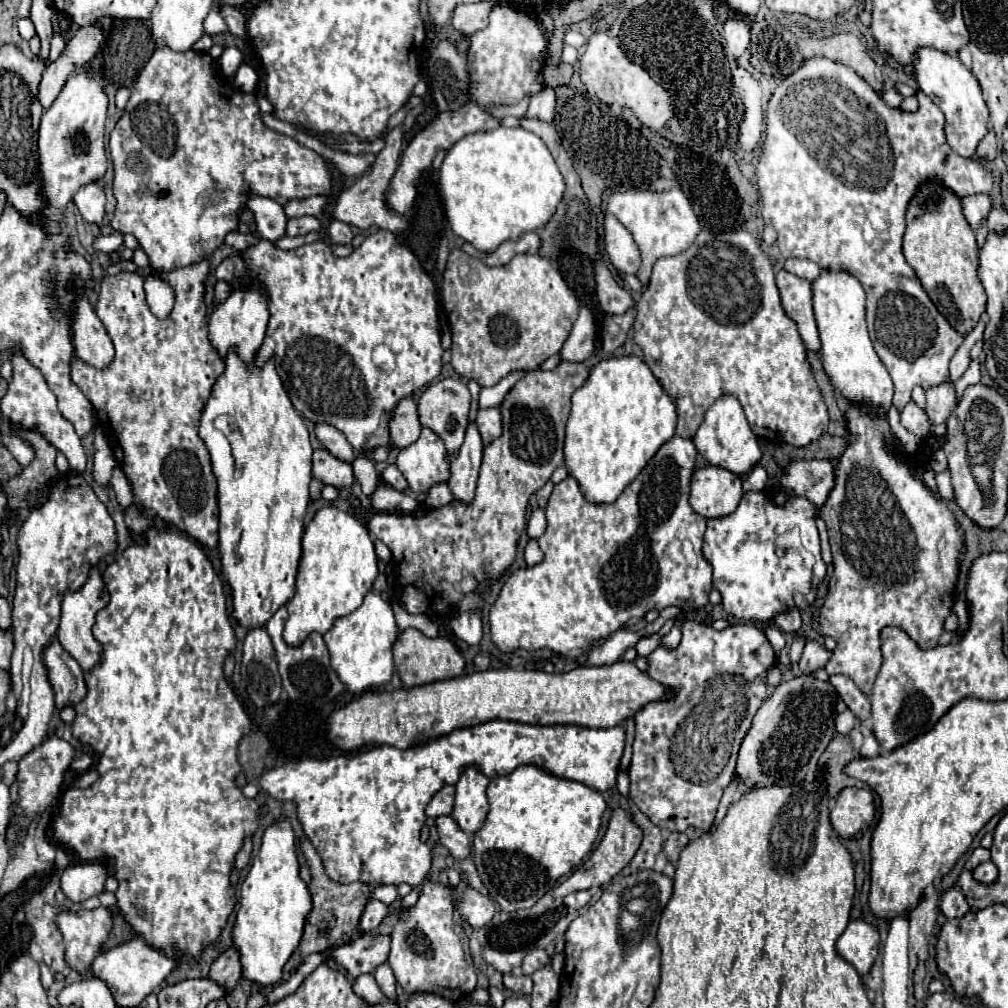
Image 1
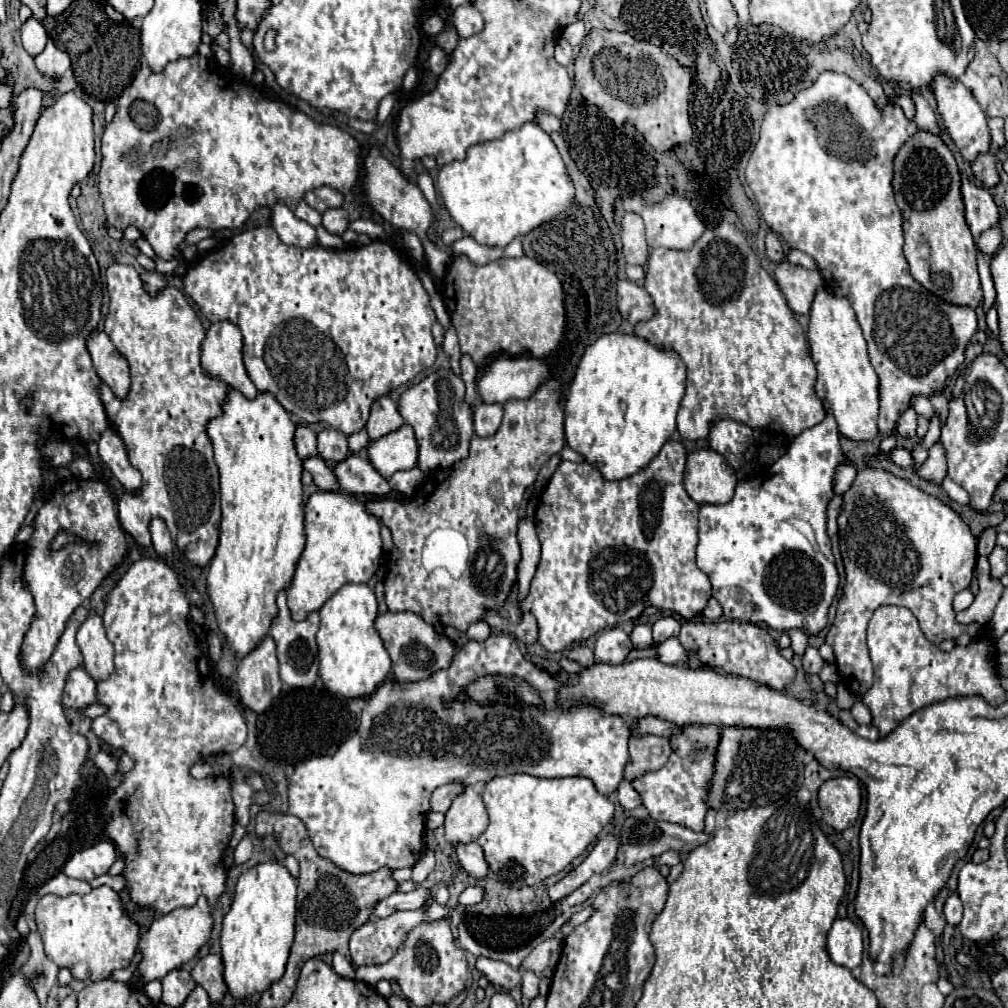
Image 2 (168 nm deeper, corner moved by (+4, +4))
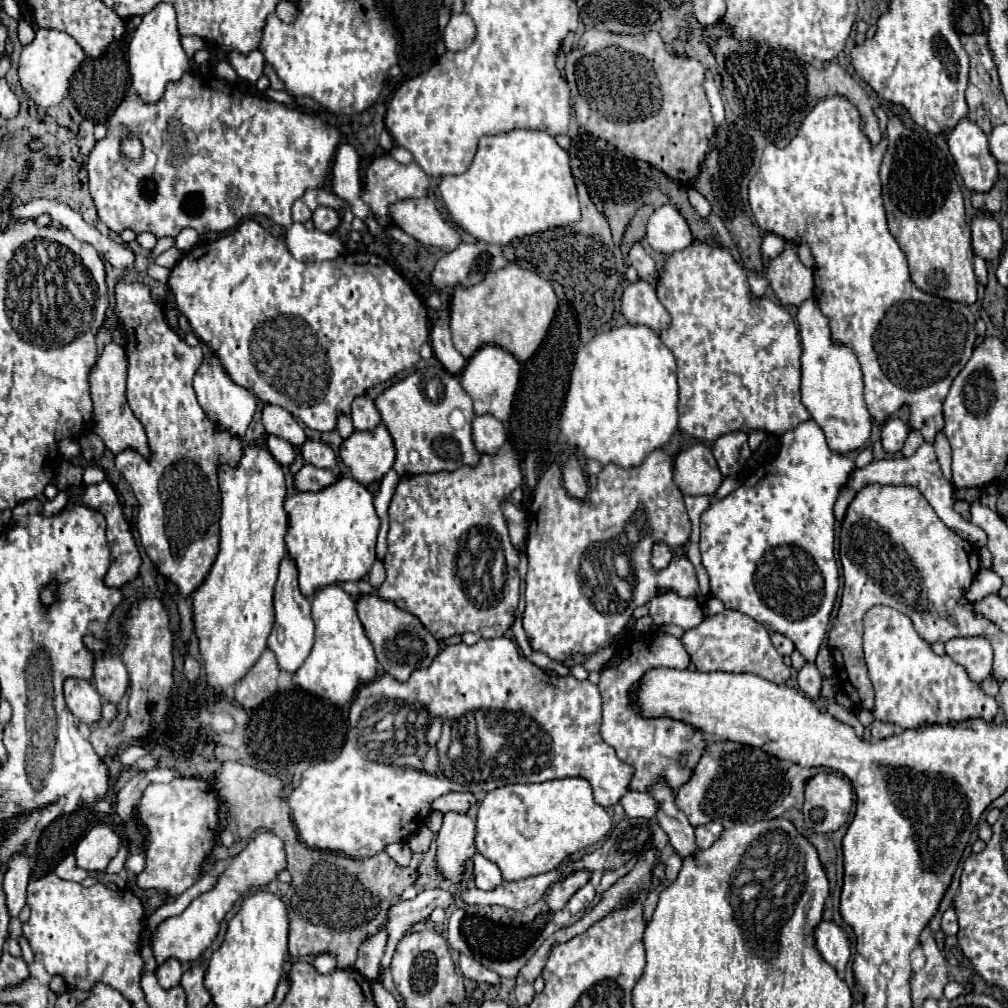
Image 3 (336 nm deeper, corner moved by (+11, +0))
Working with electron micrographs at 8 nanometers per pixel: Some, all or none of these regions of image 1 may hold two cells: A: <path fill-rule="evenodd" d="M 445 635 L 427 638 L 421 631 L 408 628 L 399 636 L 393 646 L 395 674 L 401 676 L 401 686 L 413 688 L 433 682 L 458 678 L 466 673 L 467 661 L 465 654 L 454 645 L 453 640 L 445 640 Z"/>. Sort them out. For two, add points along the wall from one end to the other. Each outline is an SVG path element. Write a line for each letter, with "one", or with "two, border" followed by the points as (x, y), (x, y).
A: one

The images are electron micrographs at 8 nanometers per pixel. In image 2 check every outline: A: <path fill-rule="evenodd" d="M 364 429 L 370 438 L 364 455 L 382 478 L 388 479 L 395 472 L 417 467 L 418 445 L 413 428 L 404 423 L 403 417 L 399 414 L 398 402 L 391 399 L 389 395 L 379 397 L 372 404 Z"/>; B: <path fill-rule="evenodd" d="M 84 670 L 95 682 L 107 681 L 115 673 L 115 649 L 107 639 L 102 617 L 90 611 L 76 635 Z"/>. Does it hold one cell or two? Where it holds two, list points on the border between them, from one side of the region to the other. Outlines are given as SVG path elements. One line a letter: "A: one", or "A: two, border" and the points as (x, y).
A: two, border (403, 424), (385, 435), (370, 441)
B: one

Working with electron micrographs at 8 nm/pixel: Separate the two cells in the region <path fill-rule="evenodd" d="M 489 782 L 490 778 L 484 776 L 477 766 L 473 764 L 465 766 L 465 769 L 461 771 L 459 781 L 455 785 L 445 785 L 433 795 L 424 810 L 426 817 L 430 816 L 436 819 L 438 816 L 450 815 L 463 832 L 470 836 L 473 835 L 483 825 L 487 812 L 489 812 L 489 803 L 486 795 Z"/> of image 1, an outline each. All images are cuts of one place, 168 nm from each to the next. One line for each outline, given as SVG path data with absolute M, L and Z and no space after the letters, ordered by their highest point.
M470 764L461 771L459 781L454 785L454 807L450 816L470 836L483 825L489 812L486 795L489 782L488 776Z
M445 785L439 792L433 795L427 803L424 813L426 817L437 818L438 816L451 815L454 807L455 788L454 785Z

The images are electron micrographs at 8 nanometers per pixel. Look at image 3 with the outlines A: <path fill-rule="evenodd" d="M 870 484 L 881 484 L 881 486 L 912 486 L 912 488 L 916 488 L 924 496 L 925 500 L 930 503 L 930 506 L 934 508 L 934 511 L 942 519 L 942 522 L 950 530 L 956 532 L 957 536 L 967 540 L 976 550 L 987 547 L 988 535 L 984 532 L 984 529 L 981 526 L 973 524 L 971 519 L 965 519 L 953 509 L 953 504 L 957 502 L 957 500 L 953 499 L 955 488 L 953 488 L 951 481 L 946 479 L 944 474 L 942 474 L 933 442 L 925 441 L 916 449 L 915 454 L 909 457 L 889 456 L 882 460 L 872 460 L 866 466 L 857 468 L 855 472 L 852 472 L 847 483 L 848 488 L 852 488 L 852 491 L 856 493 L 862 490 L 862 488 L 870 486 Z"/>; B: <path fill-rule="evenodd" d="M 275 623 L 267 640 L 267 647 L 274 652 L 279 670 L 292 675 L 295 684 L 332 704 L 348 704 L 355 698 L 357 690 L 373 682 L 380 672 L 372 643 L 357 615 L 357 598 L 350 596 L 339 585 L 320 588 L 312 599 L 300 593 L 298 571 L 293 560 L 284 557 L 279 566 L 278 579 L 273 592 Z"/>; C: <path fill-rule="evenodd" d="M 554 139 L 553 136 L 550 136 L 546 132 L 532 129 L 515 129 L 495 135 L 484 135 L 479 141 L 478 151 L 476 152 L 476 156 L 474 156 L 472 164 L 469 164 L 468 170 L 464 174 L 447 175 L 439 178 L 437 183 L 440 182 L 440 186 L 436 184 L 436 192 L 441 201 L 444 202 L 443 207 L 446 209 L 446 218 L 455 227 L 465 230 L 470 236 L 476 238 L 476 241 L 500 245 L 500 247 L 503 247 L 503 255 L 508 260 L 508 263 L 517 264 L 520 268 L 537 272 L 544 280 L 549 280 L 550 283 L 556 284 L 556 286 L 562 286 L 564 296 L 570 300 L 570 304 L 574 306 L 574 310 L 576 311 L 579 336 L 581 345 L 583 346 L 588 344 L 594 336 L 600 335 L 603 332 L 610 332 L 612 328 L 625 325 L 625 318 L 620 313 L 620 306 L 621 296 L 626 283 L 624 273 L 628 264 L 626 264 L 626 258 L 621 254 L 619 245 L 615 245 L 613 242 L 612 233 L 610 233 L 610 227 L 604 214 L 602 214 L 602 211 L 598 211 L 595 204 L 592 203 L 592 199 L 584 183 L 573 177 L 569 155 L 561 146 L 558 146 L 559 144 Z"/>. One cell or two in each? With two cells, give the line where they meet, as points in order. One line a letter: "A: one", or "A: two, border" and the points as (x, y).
A: one
B: two, border (310, 599), (310, 615), (314, 624), (313, 643), (307, 655), (292, 675)
C: two, border (575, 179), (580, 211), (580, 216), (576, 220), (516, 237), (502, 246)

